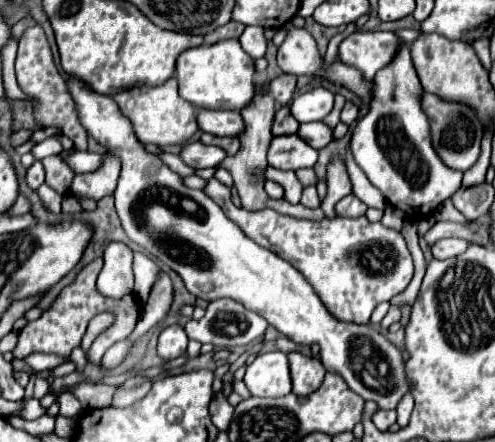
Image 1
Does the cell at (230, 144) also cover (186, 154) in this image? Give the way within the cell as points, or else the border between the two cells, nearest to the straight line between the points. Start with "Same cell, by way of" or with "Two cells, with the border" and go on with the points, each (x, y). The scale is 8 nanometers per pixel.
Two cells, with the border (200, 141), (206, 145), (213, 145), (222, 148), (227, 153), (227, 157)

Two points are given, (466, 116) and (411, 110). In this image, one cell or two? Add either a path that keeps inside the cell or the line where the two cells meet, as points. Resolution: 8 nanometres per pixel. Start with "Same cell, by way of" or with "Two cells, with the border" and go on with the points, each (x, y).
Two cells, with the border (424, 91), (421, 94), (420, 101), (424, 115), (427, 115), (429, 119), (431, 144), (437, 156), (449, 168), (460, 170), (464, 173)

